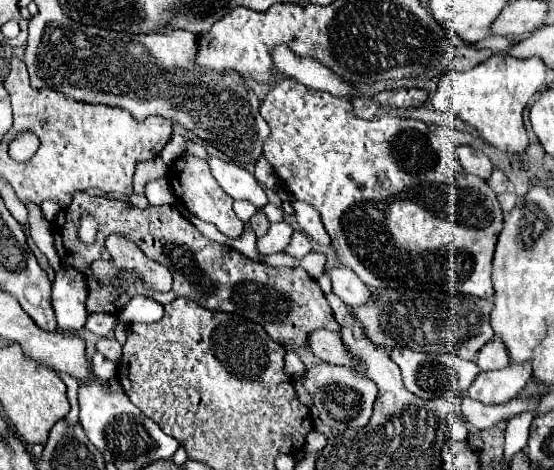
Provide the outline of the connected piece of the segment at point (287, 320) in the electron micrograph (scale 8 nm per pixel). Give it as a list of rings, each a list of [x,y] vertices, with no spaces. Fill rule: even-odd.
[[[76,192],[72,198],[72,204],[64,208],[56,220],[52,222],[52,234],[54,234],[54,246],[58,250],[58,256],[62,258],[64,266],[78,268],[86,274],[86,282],[94,282],[94,272],[92,272],[92,262],[94,260],[82,260],[82,250],[88,250],[90,258],[110,258],[108,250],[104,248],[102,240],[110,232],[118,232],[124,236],[130,236],[142,252],[164,264],[166,268],[172,270],[174,282],[170,292],[156,292],[148,290],[142,286],[142,282],[128,282],[126,276],[120,278],[120,282],[114,284],[100,284],[98,286],[88,286],[88,312],[108,312],[108,314],[118,314],[128,300],[136,294],[148,294],[156,298],[160,304],[168,304],[170,300],[184,296],[194,302],[198,302],[204,308],[210,310],[222,310],[222,312],[246,312],[250,320],[262,324],[262,328],[276,340],[278,344],[286,348],[306,348],[308,346],[308,336],[314,330],[326,328],[332,332],[340,332],[340,324],[334,320],[334,314],[324,298],[324,292],[316,284],[314,278],[310,278],[304,270],[300,268],[270,268],[264,266],[262,262],[254,262],[242,254],[238,254],[234,248],[222,246],[218,242],[212,242],[204,238],[190,220],[182,218],[180,210],[176,206],[148,206],[146,210],[140,210],[128,202],[122,200],[110,200],[102,196],[90,196],[86,192]],[[84,214],[90,214],[98,222],[98,236],[96,244],[82,248],[82,240],[78,238],[78,224]]]

